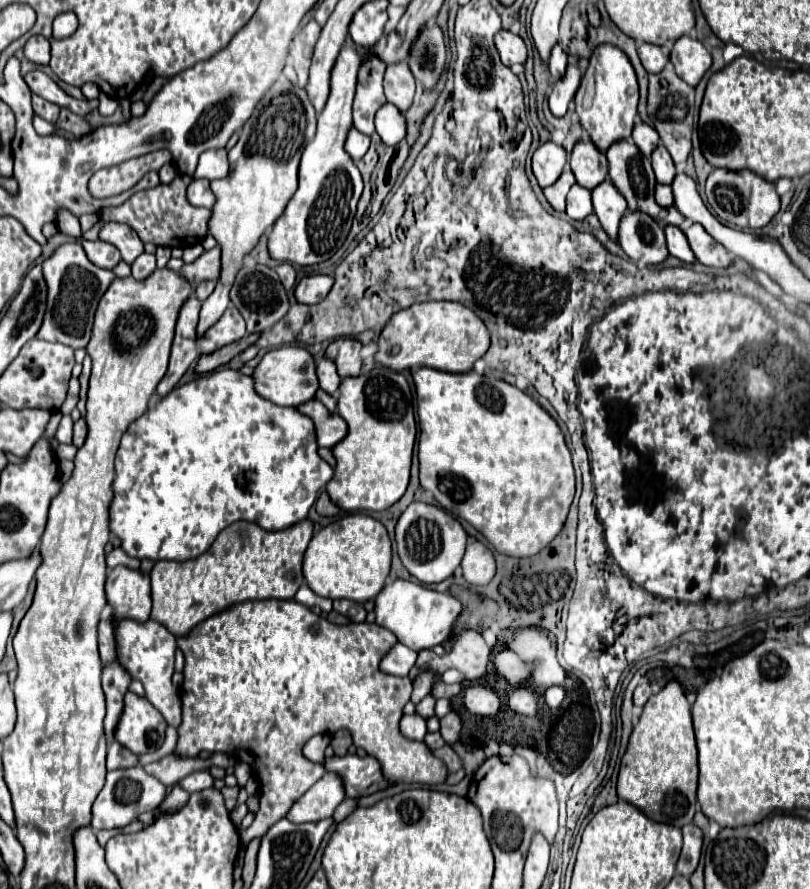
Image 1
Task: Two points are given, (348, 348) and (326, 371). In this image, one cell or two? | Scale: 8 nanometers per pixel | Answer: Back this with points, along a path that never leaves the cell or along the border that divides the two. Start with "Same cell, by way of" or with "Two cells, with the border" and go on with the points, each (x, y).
Two cells, with the border (324, 357), (330, 359), (331, 362), (335, 363), (338, 375), (342, 379)

